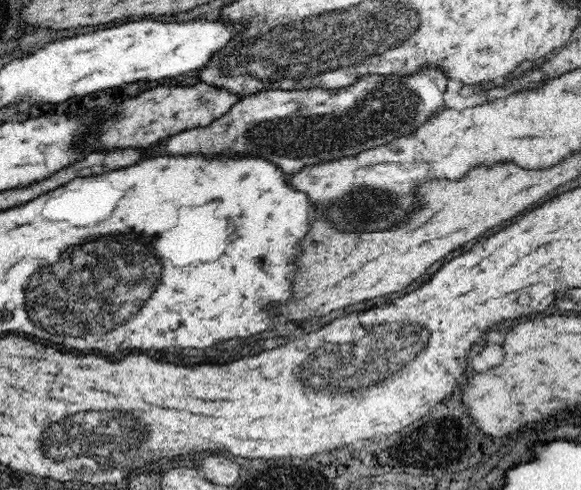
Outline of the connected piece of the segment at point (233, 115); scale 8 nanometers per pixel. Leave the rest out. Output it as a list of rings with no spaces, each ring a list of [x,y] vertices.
[[[423,68],[409,76],[387,76],[371,74],[359,78],[351,86],[323,89],[319,87],[301,90],[277,89],[262,90],[242,97],[237,104],[231,106],[218,120],[206,128],[193,128],[168,137],[161,144],[147,148],[149,156],[159,154],[189,154],[201,152],[201,155],[221,157],[221,154],[239,154],[239,156],[259,157],[281,166],[283,172],[299,172],[305,166],[339,160],[345,156],[357,156],[363,150],[371,150],[375,146],[383,146],[393,142],[399,136],[415,132],[425,124],[427,118],[443,104],[443,94],[447,90],[447,74],[439,68]]]

